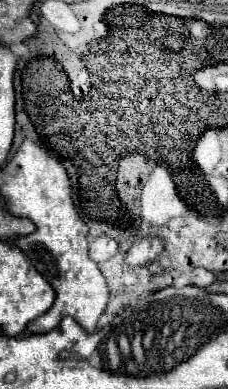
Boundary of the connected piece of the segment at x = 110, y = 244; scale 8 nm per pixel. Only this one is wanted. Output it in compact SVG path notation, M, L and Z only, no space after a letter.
M95 238L89 242L89 256L97 264L103 264L111 260L117 254L117 242L113 238Z

